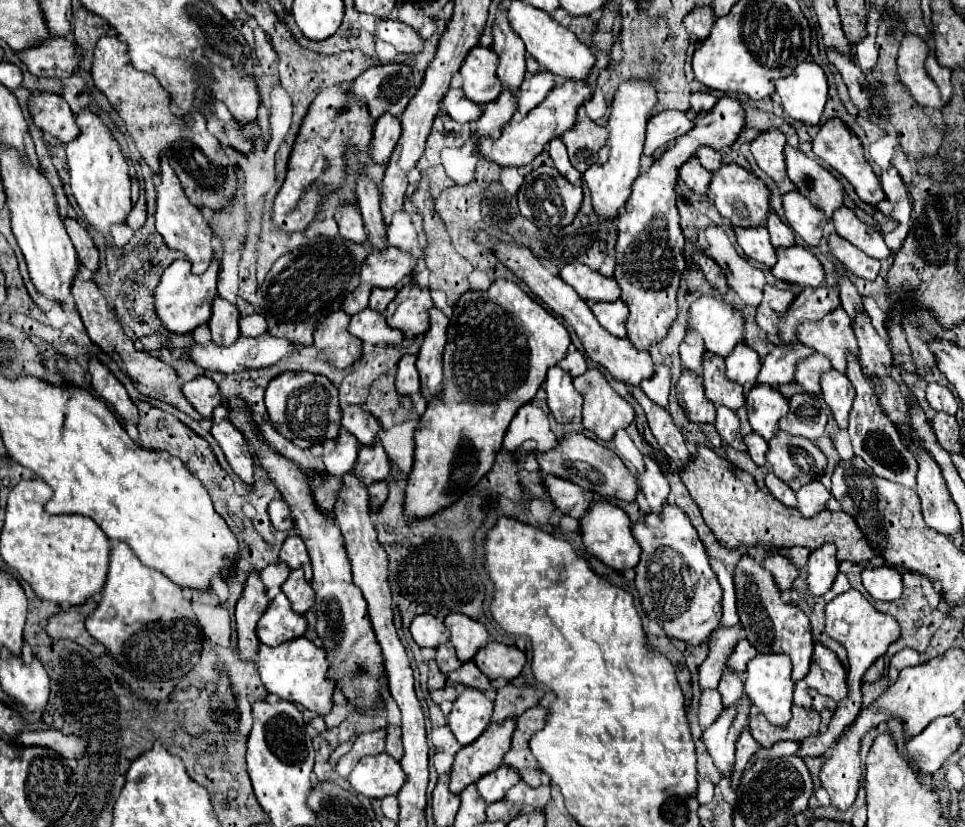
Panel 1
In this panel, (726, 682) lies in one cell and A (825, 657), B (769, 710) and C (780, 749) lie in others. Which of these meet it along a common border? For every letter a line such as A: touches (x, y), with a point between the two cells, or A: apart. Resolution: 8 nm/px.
A: apart
B: touches (742, 683)
C: apart

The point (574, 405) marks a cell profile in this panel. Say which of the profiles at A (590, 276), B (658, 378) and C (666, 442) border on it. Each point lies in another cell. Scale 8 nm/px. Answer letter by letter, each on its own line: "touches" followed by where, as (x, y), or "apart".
A: apart
B: apart
C: apart

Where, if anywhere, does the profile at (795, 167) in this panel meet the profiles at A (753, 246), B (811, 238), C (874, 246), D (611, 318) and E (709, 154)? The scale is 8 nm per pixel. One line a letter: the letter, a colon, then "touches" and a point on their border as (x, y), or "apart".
A: apart
B: touches (812, 204)
C: touches (834, 210)
D: apart
E: apart

